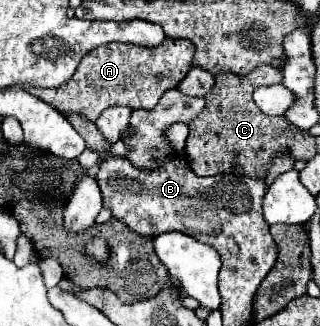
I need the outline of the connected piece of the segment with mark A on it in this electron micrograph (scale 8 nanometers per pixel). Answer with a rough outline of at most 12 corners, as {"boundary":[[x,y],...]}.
{"boundary":[[110,43],[62,87],[17,86],[60,113],[154,109],[186,77],[194,45]]}

